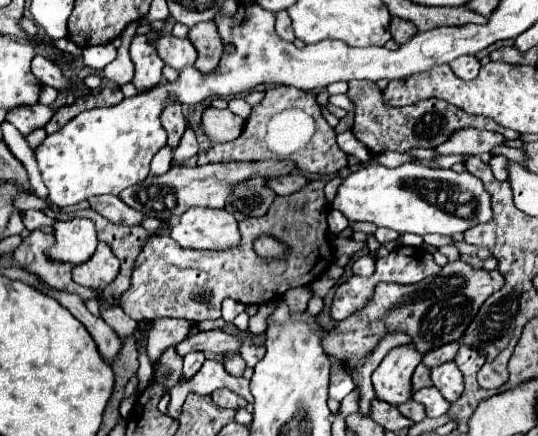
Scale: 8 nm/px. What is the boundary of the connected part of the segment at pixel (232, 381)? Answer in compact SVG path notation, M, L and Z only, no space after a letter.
M205 361L203 367L199 369L199 373L193 379L189 379L185 383L177 383L169 391L169 395L171 395L171 401L183 403L189 393L209 395L209 393L213 393L215 389L221 389L221 387L227 387L227 389L235 391L237 395L241 395L243 399L247 399L249 403L253 403L253 395L249 391L249 381L245 377L227 375L221 361Z

